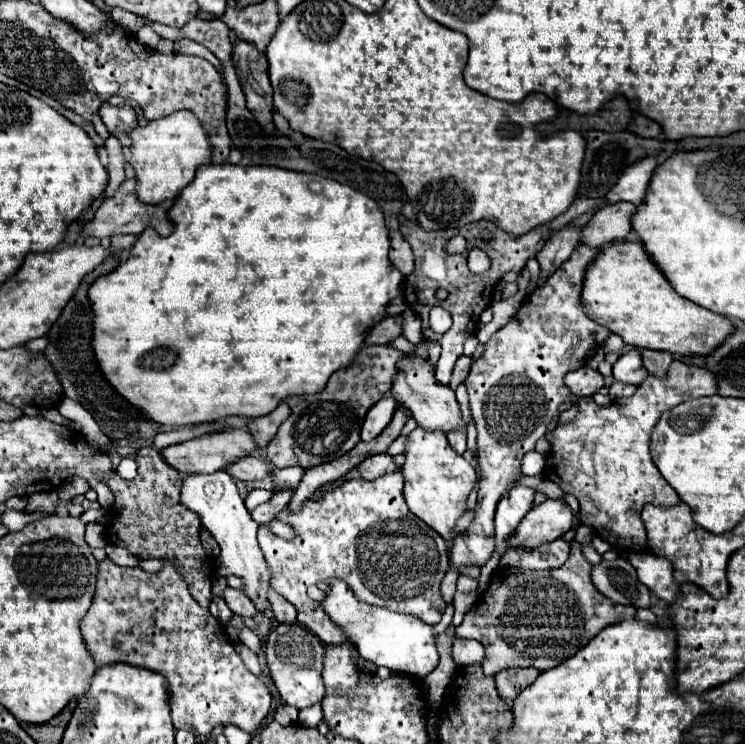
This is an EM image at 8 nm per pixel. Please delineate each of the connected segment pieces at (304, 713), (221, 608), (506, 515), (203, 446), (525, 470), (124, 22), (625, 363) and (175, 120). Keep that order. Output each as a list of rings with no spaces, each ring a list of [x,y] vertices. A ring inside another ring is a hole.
[[[314,704],[314,708],[306,708],[306,710],[300,710],[300,716],[298,716],[298,722],[302,726],[310,726],[310,728],[318,728],[318,724],[322,722],[322,706],[320,704]]]
[[[214,596],[210,602],[210,612],[216,616],[222,624],[226,624],[232,618],[232,610],[226,606],[226,600],[222,596]]]
[[[514,486],[498,502],[494,524],[496,524],[496,550],[500,552],[500,556],[504,556],[504,552],[508,550],[516,526],[522,522],[526,512],[534,506],[534,496],[536,496],[534,488]]]
[[[226,428],[226,430],[220,430],[220,432],[202,434],[198,438],[188,440],[188,442],[164,448],[162,456],[172,468],[178,468],[178,472],[212,474],[216,470],[224,470],[226,466],[238,462],[240,458],[250,456],[254,450],[258,450],[258,444],[256,444],[254,436],[248,430],[244,430],[244,428]]]
[[[536,450],[526,452],[526,456],[522,460],[522,474],[528,474],[528,476],[542,474],[544,466],[546,466],[546,456],[544,454],[540,454]]]
[[[112,8],[110,14],[114,16],[116,24],[122,28],[122,30],[130,30],[130,32],[136,32],[138,28],[142,28],[144,24],[138,20],[138,16],[126,12],[126,10],[120,10],[120,8]]]
[[[638,348],[624,352],[612,368],[614,368],[614,380],[624,384],[640,384],[648,376],[648,370],[642,364],[642,356]]]
[[[190,110],[172,112],[148,122],[146,126],[138,126],[128,134],[132,138],[128,162],[138,178],[138,196],[148,204],[162,204],[164,200],[176,198],[192,182],[198,166],[212,164],[210,138],[196,114]]]

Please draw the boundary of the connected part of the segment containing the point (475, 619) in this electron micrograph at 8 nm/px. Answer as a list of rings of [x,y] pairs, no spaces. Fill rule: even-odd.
[[[576,540],[570,542],[570,558],[560,568],[526,570],[502,566],[492,574],[492,582],[478,606],[466,612],[462,624],[456,628],[456,636],[474,638],[484,646],[486,656],[482,668],[486,676],[494,676],[504,668],[534,666],[538,670],[550,670],[584,648],[604,626],[636,616],[634,606],[606,600],[594,588],[590,572],[592,564],[584,558],[582,546]],[[554,582],[572,592],[576,600],[570,600],[566,592],[554,592]]]

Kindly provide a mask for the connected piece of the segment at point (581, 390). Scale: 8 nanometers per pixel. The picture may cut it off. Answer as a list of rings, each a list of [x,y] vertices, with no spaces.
[[[582,366],[578,370],[572,370],[566,376],[566,386],[572,390],[574,396],[584,398],[584,396],[596,394],[604,386],[604,378],[602,378],[602,374],[596,368]]]

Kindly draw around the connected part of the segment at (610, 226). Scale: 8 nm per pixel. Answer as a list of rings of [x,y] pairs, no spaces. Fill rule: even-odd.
[[[616,202],[596,210],[596,214],[584,226],[582,240],[586,240],[586,244],[592,248],[624,240],[632,230],[634,210],[636,206],[632,202]]]

